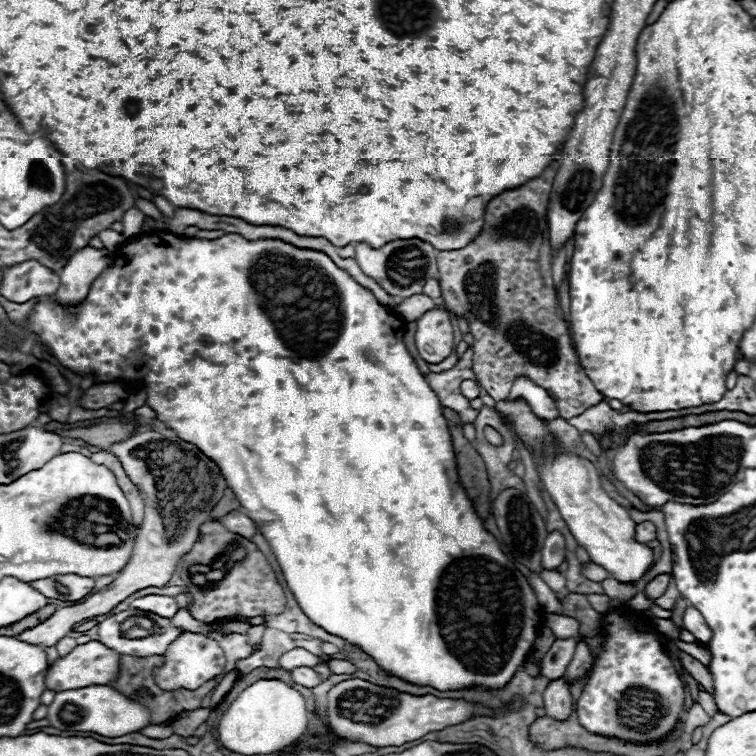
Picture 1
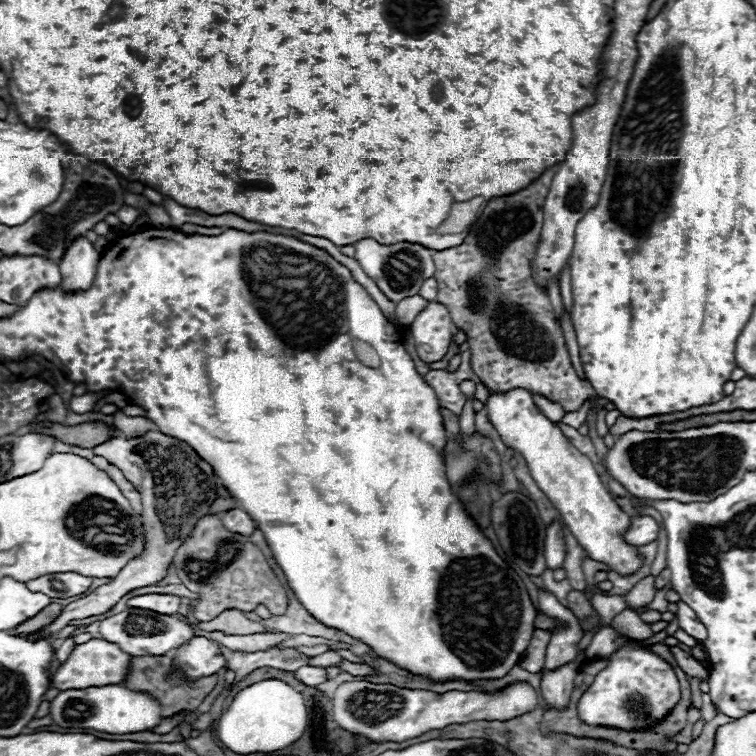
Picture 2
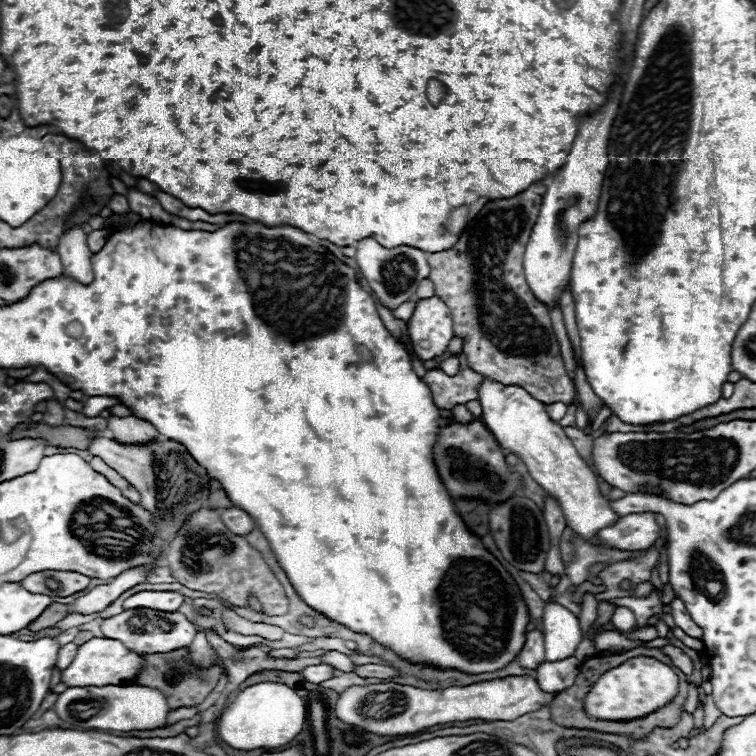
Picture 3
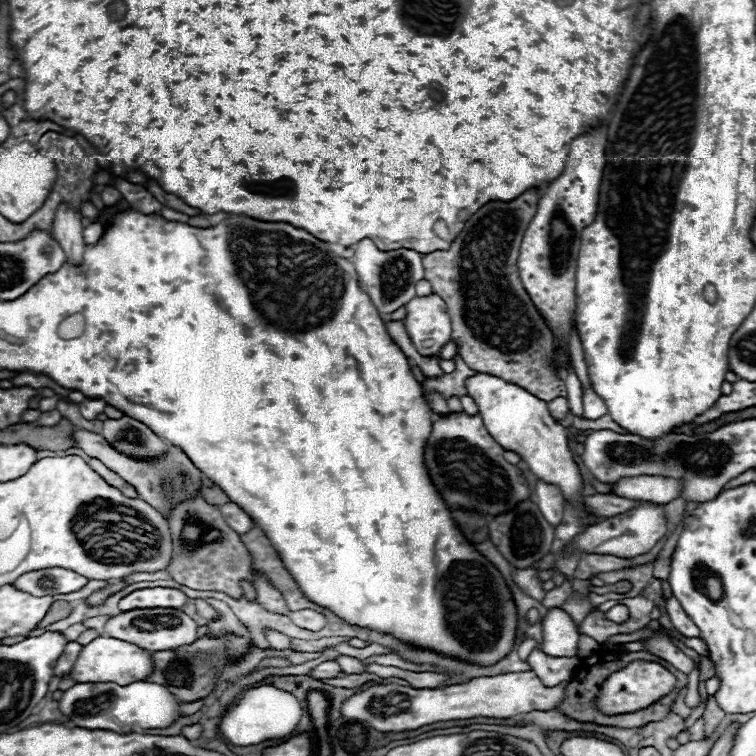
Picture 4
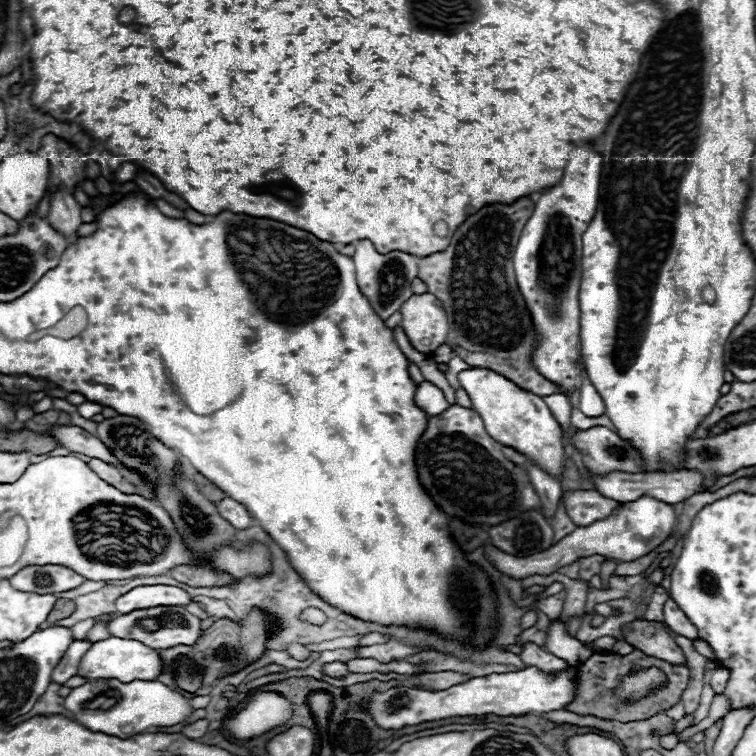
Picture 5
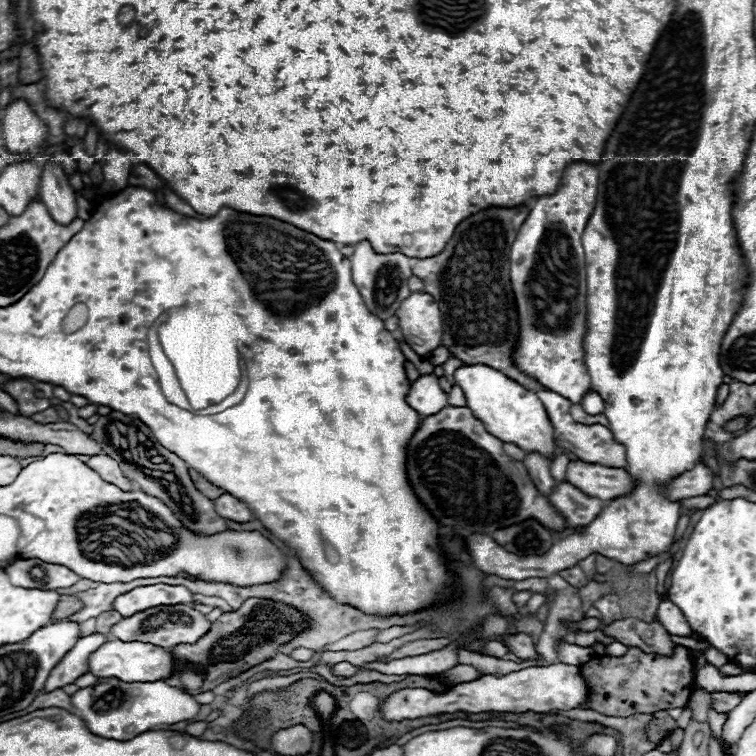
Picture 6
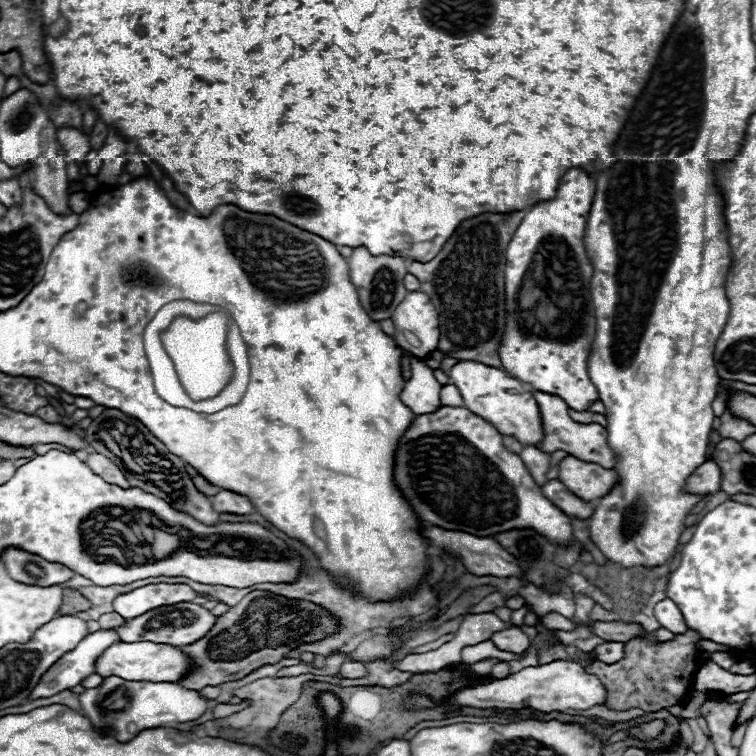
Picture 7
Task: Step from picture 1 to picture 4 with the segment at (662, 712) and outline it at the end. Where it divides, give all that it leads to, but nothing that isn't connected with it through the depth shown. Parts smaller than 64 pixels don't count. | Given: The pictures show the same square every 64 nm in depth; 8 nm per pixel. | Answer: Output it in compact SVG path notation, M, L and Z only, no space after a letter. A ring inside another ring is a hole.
M634 660L626 668L610 674L604 680L604 684L596 696L596 706L600 708L602 714L610 714L610 716L636 712L636 710L652 706L654 702L658 702L660 698L670 694L674 690L674 686L676 686L676 676L672 672L668 672L662 664L648 662L648 660Z

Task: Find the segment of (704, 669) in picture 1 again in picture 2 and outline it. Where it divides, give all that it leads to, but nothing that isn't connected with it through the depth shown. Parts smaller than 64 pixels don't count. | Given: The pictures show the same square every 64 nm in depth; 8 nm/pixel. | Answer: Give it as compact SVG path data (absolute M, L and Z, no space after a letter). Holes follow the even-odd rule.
M672 646L670 650L672 650L678 666L688 674L688 678L700 678L702 682L708 682L708 670L698 660L694 660L690 654L686 654L678 646Z

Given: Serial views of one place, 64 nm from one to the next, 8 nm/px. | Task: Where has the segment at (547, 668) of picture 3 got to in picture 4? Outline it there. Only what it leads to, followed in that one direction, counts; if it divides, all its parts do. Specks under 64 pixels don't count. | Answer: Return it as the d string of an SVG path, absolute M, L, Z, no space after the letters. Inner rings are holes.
M534 650L528 658L530 668L542 680L544 686L558 686L562 682L572 682L580 666L580 658L552 658L540 650Z

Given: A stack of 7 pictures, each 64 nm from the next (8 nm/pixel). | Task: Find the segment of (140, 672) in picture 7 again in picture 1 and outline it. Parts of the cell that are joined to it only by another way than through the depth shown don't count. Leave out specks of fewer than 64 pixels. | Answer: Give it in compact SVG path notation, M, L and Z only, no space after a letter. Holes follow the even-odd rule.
M100 642L76 646L70 654L60 656L46 672L48 690L78 690L80 686L104 686L116 678L120 654Z

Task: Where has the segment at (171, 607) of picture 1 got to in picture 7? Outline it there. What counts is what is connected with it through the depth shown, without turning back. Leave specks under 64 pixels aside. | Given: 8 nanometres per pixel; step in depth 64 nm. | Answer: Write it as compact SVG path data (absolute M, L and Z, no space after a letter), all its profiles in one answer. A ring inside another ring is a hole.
M148 584L132 592L120 594L114 600L114 612L122 618L136 618L158 606L170 606L178 602L192 602L196 592L186 584Z

